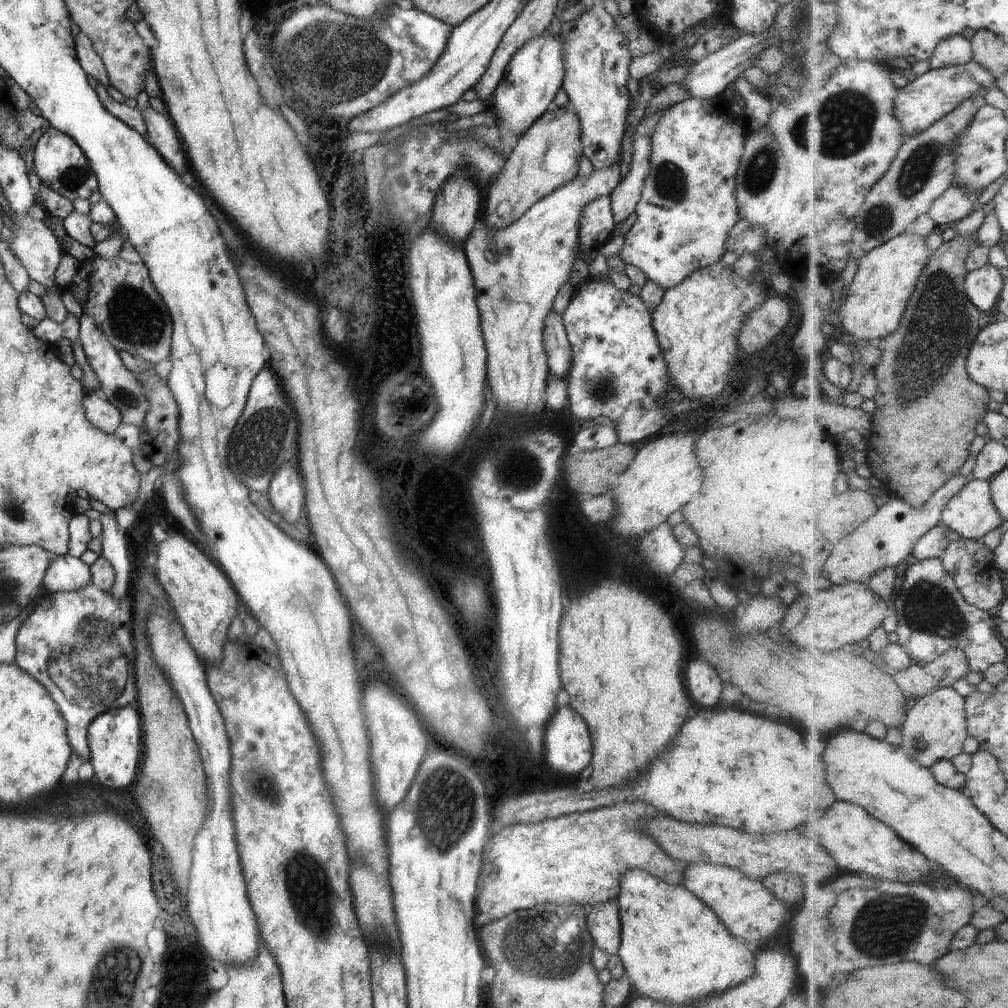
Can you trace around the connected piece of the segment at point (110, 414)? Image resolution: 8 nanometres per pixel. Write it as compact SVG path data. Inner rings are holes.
M85 391L82 405L89 422L101 432L113 435L115 428L119 426L121 415L119 411L107 400L99 398L94 391Z

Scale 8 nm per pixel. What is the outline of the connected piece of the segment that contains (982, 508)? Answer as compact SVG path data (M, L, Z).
M975 479L947 503L941 524L965 539L979 541L1003 524L1002 514L994 503L990 481Z

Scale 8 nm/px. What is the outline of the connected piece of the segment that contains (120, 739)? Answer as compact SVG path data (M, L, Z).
M134 704L125 705L116 709L107 709L87 725L86 730L88 752L93 768L93 778L101 782L105 788L117 790L117 788L131 788L141 761L142 730L140 714Z

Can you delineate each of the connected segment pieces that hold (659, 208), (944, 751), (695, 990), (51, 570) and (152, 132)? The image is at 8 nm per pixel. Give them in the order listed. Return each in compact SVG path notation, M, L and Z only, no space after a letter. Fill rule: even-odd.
M722 93L712 96L711 98L689 97L686 100L667 107L653 129L650 138L649 172L644 178L639 202L634 206L636 219L624 235L624 243L618 256L623 260L625 266L636 266L640 272L645 275L647 281L655 282L656 285L663 287L664 290L679 284L681 280L694 270L719 261L721 255L726 251L727 233L737 222L739 212L735 196L736 172L743 152L744 135L743 127L741 128L741 126L735 122L735 116L729 110L730 102L729 98Z
M943 687L915 700L908 710L902 726L901 747L921 766L931 768L936 762L952 761L963 753L965 740L969 738L966 717L966 698L953 687Z
M629 869L620 876L619 890L614 901L618 908L620 920L620 945L616 954L622 962L624 972L631 977L632 986L635 988L637 994L640 994L643 997L649 997L653 1000L661 1000L661 1002L665 1004L675 1004L679 1006L689 1006L689 1004L691 1004L692 1006L697 999L701 999L711 993L727 990L729 987L743 982L747 977L751 976L752 970L754 969L754 948L743 940L736 939L725 928L725 925L719 920L719 917L685 887L666 883L664 880L658 879L641 869Z
M65 553L64 555L54 555L48 560L43 578L41 579L41 588L50 591L70 591L85 586L90 582L90 565L86 565L79 557L72 557Z
M150 107L140 113L146 126L145 138L159 156L181 176L188 168L187 158L171 120Z

